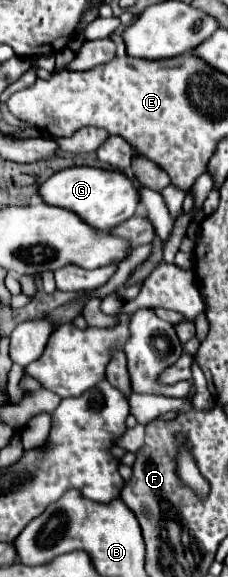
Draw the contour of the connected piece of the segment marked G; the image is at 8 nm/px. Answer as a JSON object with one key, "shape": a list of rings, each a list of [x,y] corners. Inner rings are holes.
{"shape":[[[68,167],[54,173],[40,185],[40,195],[48,205],[58,205],[80,215],[88,225],[98,231],[108,231],[130,219],[140,203],[138,183],[124,171],[108,171],[98,167]]]}

